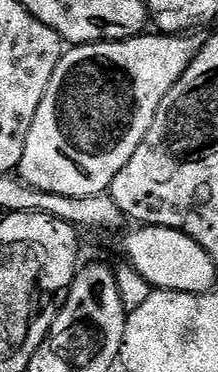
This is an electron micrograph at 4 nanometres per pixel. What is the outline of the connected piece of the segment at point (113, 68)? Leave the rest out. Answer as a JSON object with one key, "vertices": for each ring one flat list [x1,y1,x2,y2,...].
{"vertices":[[144,34,133,36,129,40,116,40,106,44,81,44,66,49,57,62,57,70,53,70,53,78,49,78,49,86,45,90,45,98,41,98,41,106,37,106,37,114,33,118,33,126,29,126,29,134,25,138,25,154,21,158,17,169,21,179,42,192,49,194,61,194,62,196,92,196,93,194,104,194,110,189,113,178,121,174,125,162,133,158,137,146,145,138,149,126,153,126,153,118,157,114,157,106,161,106,161,98,169,94,169,90,185,74,185,70,193,62,193,58,199,53,200,41,194,35,184,34,182,36,165,36,162,34]]}

